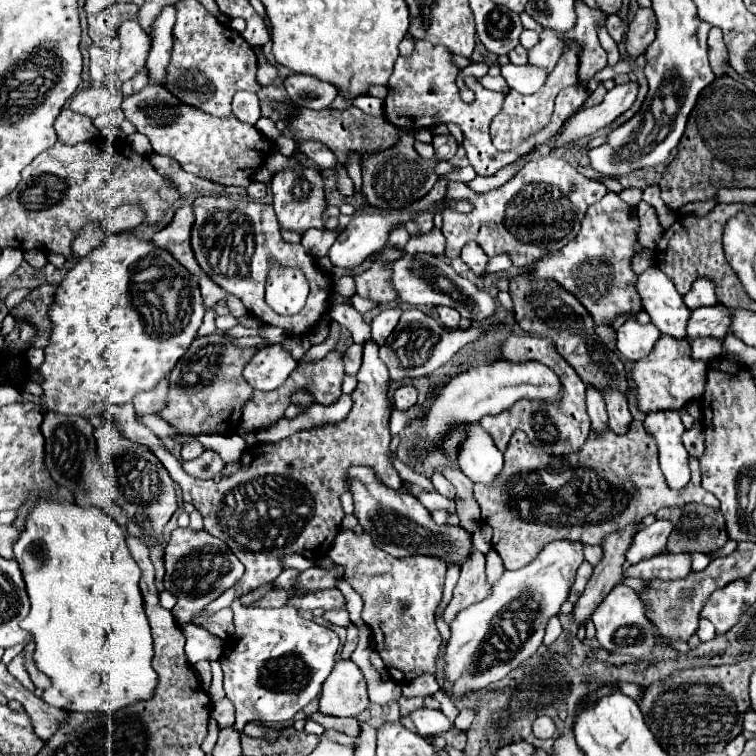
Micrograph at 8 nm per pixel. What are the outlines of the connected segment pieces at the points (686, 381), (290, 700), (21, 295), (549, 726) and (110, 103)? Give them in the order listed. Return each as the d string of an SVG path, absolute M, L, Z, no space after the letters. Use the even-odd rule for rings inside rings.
M662 335L648 357L636 361L632 367L632 381L636 385L636 407L642 413L652 411L680 411L688 401L700 399L706 383L706 363L690 357L690 343L676 341L674 337Z
M239 599L230 605L234 611L234 635L226 641L224 653L220 657L220 665L224 671L224 691L226 697L232 701L236 707L236 723L234 727L238 733L242 733L244 725L254 721L254 723L276 723L276 721L288 721L292 719L302 707L306 707L312 699L318 697L322 683L330 675L334 663L336 663L336 653L340 647L338 635L322 627L314 621L302 619L296 609L280 607L280 609L244 609L240 605Z
M30 288L13 290L4 300L6 306L8 307L8 310L11 312L12 309L16 307L16 305L18 305L18 303L21 303L26 298L26 296L28 295L28 293L30 293L30 291L32 291L32 289Z
M538 717L534 721L534 737L538 739L550 739L554 735L554 721L550 717Z
M88 87L84 91L80 91L72 101L70 101L70 109L74 113L80 113L80 115L86 115L90 119L98 117L100 113L106 113L106 111L112 111L116 105L116 99L114 95L110 93L108 87Z

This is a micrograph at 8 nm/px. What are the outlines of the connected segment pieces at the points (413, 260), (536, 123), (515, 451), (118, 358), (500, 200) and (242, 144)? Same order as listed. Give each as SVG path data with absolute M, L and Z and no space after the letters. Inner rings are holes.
M404 253L402 259L392 263L392 277L394 277L394 289L398 291L398 297L412 305L448 305L456 309L464 319L470 321L486 321L496 315L496 301L490 293L480 291L474 283L460 277L450 265L446 265L444 255L408 255Z
M566 45L554 73L546 79L546 83L542 85L542 89L538 89L532 95L522 95L522 93L514 93L508 91L506 93L506 101L502 111L494 117L490 133L492 133L492 143L498 149L512 149L518 147L522 141L526 141L530 135L534 135L536 131L540 131L548 121L550 121L550 113L554 109L554 99L558 95L560 89L576 85L576 69L578 69L578 45Z
M634 421L630 427L630 433L618 437L612 433L612 429L606 429L606 433L594 433L590 431L590 437L586 439L586 445L578 453L568 453L566 457L550 457L536 445L532 445L522 431L516 431L508 443L508 449L504 451L504 469L494 481L494 485L474 485L474 499L480 505L480 515L486 525L492 527L492 547L498 551L498 555L504 561L504 569L520 569L544 549L550 541L582 541L584 545L600 545L604 535L618 531L630 523L638 523L650 513L656 513L662 507L682 507L690 501L704 503L714 509L718 509L718 499L704 491L700 485L700 465L696 457L690 457L690 483L682 487L680 491L672 491L666 485L666 479L658 465L658 451L654 439L644 429L642 421ZM540 495L552 495L550 497L550 509L546 509L544 517L534 509L540 505ZM588 499L594 499L594 503L588 503Z
M110 233L108 241L66 271L48 309L52 335L44 347L46 361L38 369L44 377L42 399L46 409L62 415L104 415L110 405L124 405L134 395L152 391L196 339L204 311L196 279L170 251L132 233Z
M552 155L530 161L508 183L504 183L502 187L498 187L498 189L494 189L490 193L478 195L478 193L470 191L462 181L450 181L450 185L448 185L448 197L450 199L468 199L474 205L474 209L468 215L460 215L460 213L454 213L454 211L442 213L442 233L446 237L446 257L450 257L450 259L460 257L462 247L472 239L472 241L476 241L484 249L484 253L488 257L502 255L502 253L510 255L512 265L514 265L512 271L514 273L520 273L528 265L532 265L534 261L542 259L546 253L558 251L568 241L572 241L578 235L582 217L586 215L586 209L590 205L594 205L596 201L600 201L606 193L608 193L608 189L606 189L604 183L596 183L596 181L586 179L574 167L570 167L568 161L558 159L558 157L552 157Z
M148 83L142 91L124 97L122 111L136 129L150 139L154 153L168 155L180 163L180 167L198 177L210 179L222 185L246 187L252 181L252 173L262 165L272 149L270 141L260 131L236 117L212 117L200 109L180 103L162 85Z

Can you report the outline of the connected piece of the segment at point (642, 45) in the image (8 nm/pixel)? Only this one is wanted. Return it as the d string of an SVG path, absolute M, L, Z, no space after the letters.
M638 9L628 25L626 49L630 57L638 57L656 37L656 15L652 9Z

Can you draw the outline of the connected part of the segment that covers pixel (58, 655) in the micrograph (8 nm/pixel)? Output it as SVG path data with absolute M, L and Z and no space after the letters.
M38 497L36 507L26 521L26 529L14 545L14 555L16 555L16 561L20 565L22 577L26 581L26 591L30 597L30 613L20 623L20 627L32 635L34 645L36 645L34 663L52 683L42 695L42 699L52 707L58 707L64 711L78 711L78 713L116 713L118 709L124 709L136 701L150 699L154 689L156 689L158 677L156 677L156 671L152 669L152 657L154 657L152 635L150 635L150 625L148 625L146 613L144 613L142 593L138 589L140 569L138 569L136 561L130 557L124 539L126 539L126 531L120 525L114 525L114 521L100 507L82 509L74 503L54 503L54 501L44 501L42 497Z

